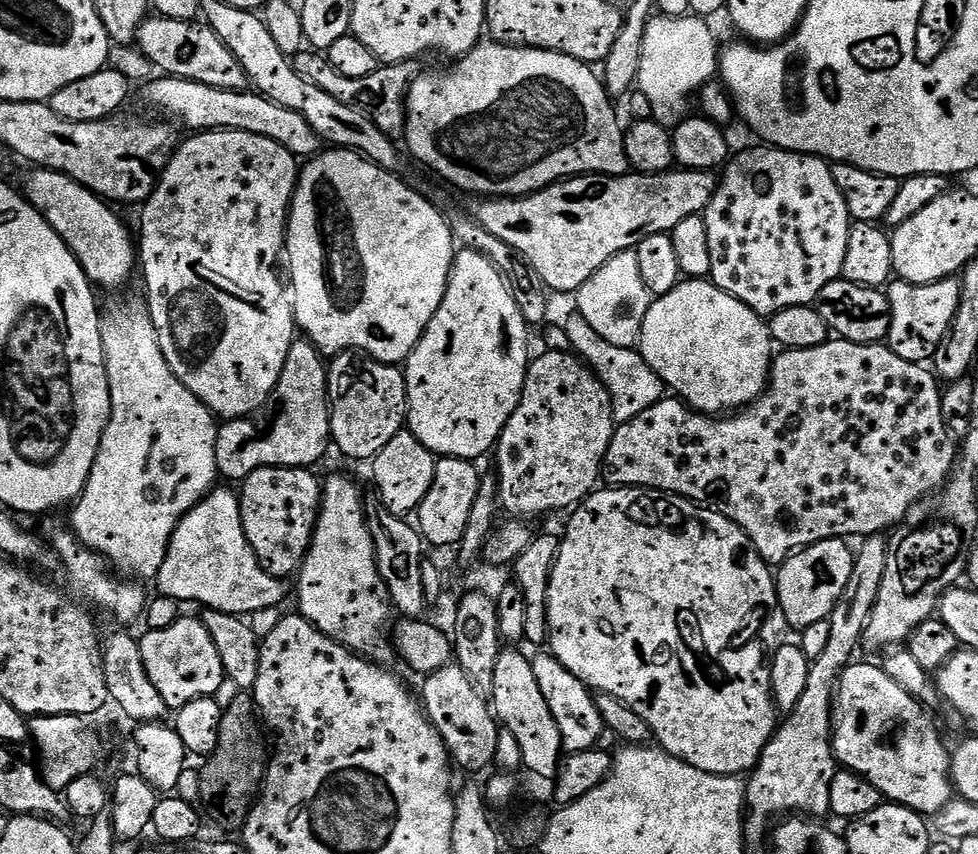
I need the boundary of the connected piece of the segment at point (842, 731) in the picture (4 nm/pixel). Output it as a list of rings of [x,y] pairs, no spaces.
[[[853,662],[844,669],[834,688],[832,750],[847,771],[866,778],[885,801],[903,804],[921,814],[934,814],[954,799],[950,748],[940,741],[940,732],[927,708],[894,682],[883,667]]]

